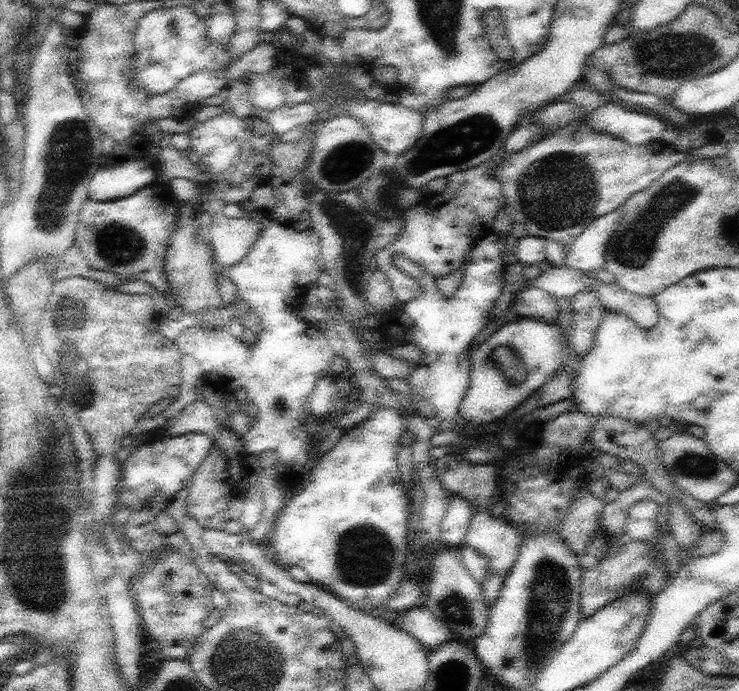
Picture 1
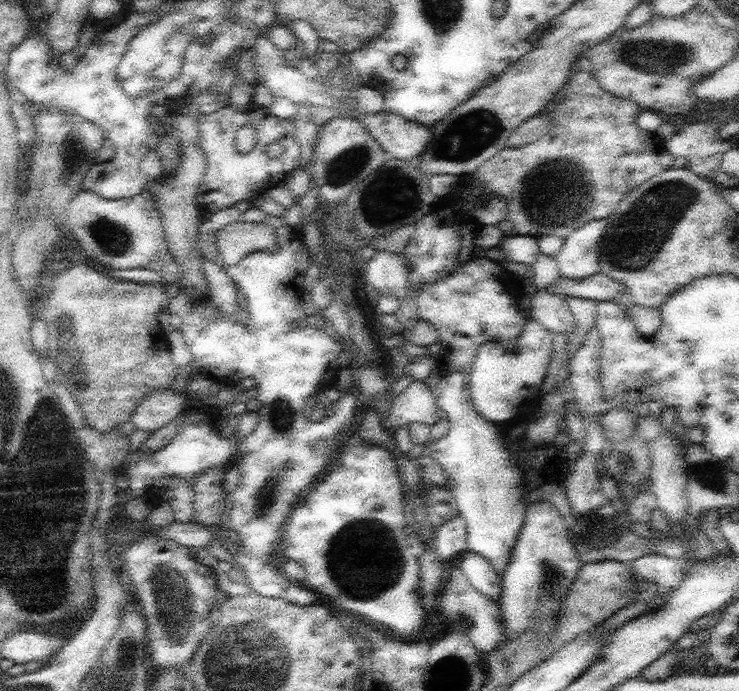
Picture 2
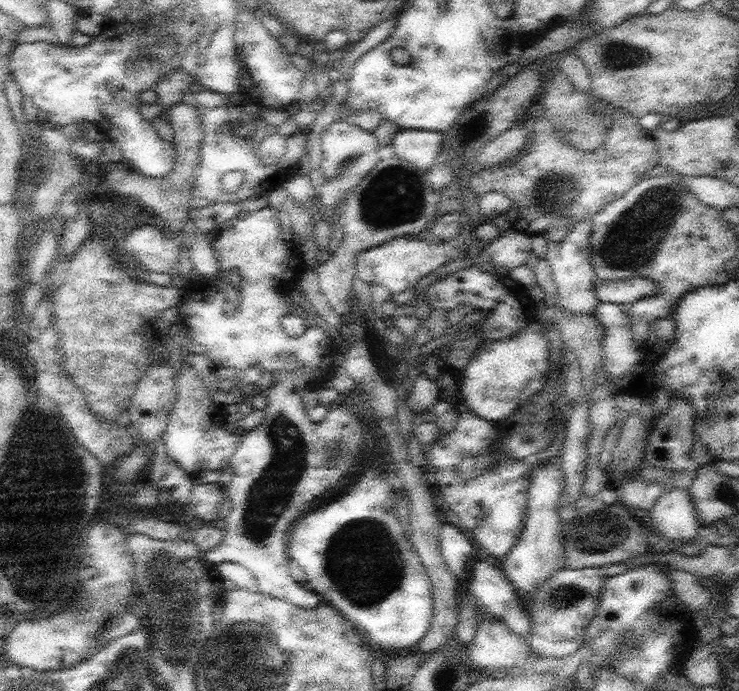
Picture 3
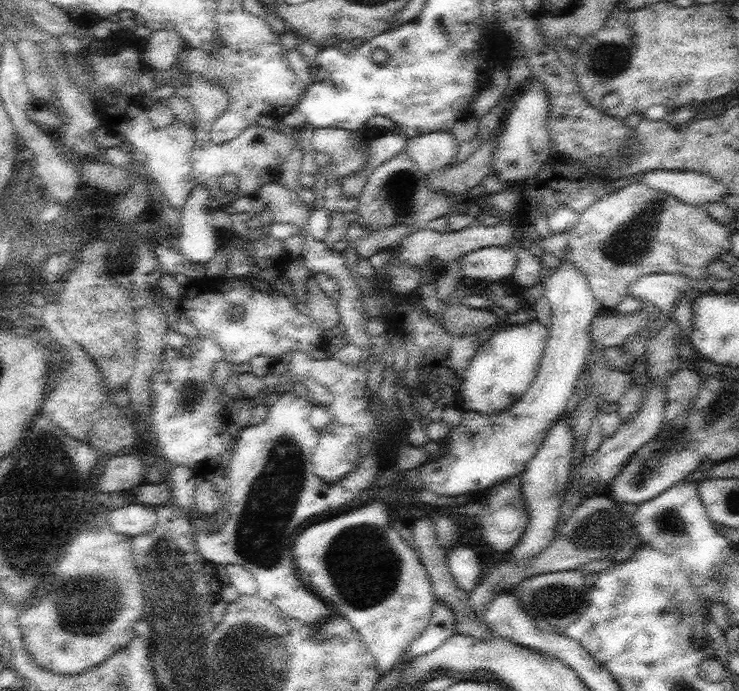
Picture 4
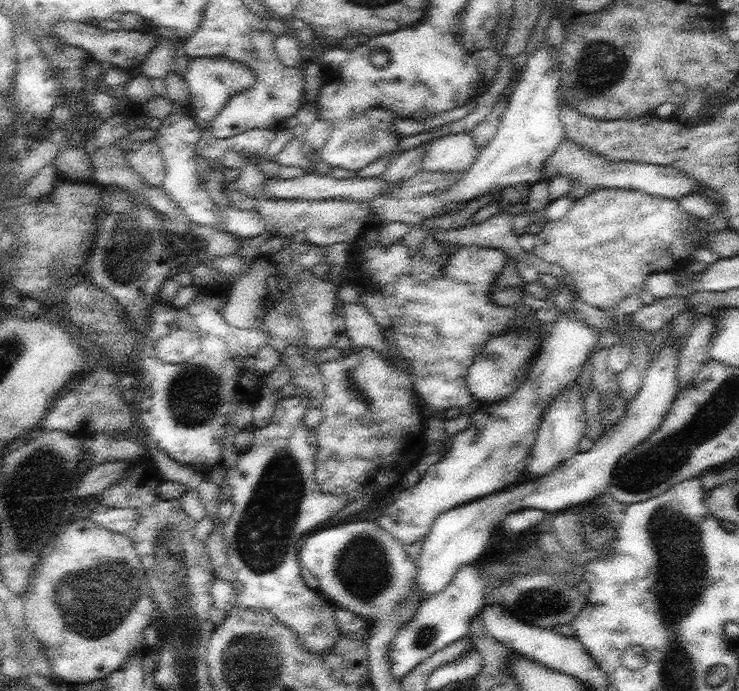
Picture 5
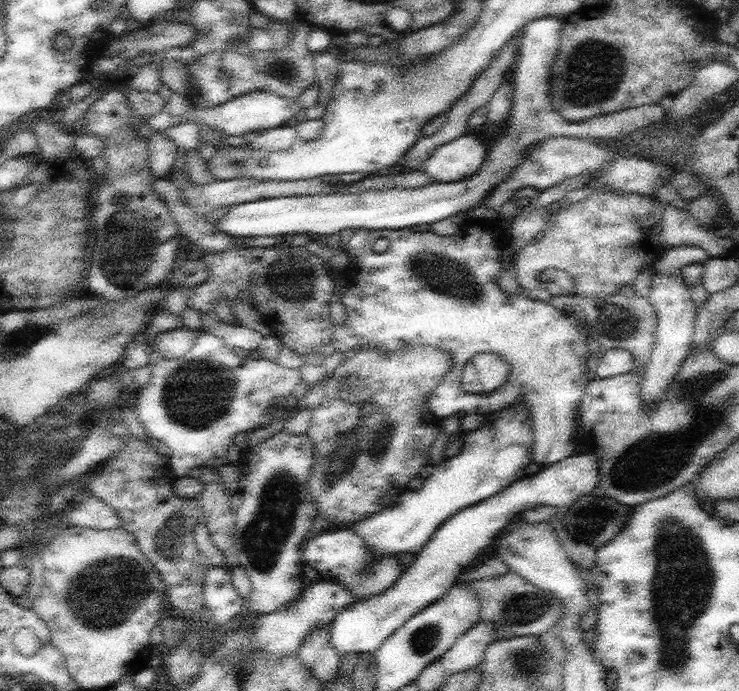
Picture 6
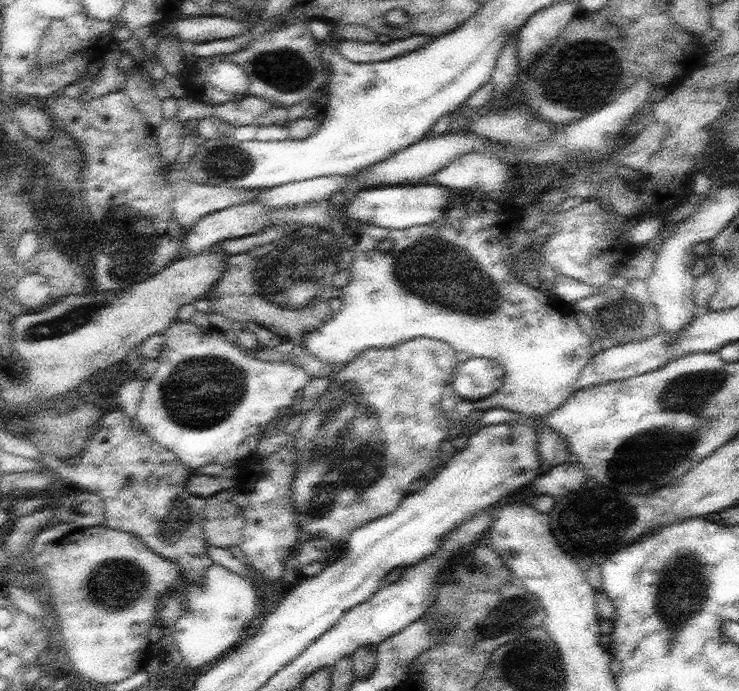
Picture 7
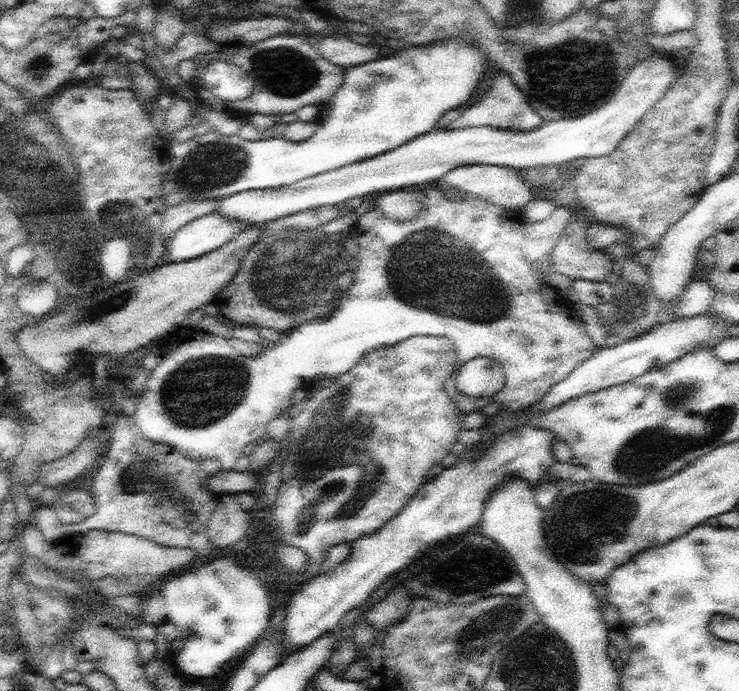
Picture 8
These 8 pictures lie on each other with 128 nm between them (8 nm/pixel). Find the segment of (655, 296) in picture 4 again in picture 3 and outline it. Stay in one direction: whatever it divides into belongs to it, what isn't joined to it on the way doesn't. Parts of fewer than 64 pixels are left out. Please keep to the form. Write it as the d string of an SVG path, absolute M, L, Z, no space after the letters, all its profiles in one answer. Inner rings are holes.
M630 278L624 281L597 283L596 295L604 302L614 304L634 304L640 298L646 298L658 290L657 282L648 278Z

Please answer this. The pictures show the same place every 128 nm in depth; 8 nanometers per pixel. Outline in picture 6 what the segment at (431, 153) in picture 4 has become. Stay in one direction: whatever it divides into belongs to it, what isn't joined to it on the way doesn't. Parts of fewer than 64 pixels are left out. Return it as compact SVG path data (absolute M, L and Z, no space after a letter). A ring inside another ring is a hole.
M464 134L436 148L427 160L425 171L434 183L466 180L482 168L488 156L488 145L489 142L478 136Z

